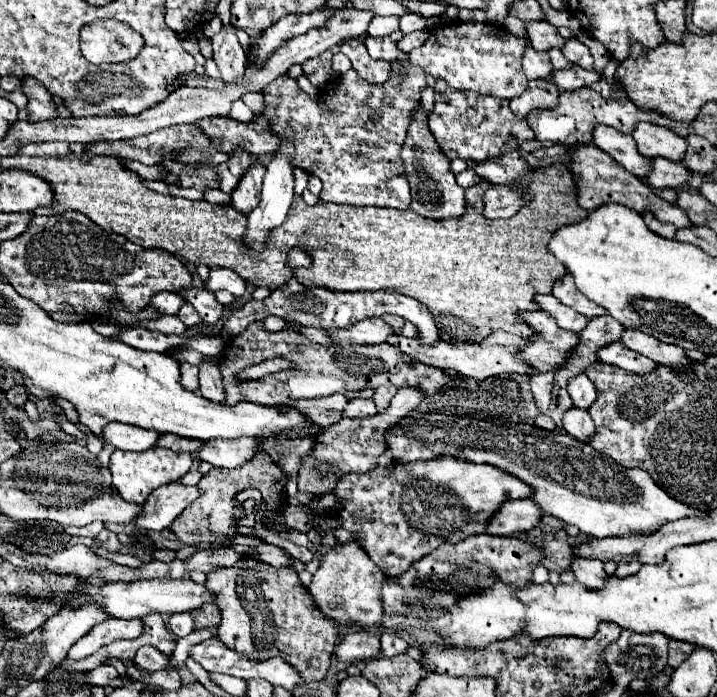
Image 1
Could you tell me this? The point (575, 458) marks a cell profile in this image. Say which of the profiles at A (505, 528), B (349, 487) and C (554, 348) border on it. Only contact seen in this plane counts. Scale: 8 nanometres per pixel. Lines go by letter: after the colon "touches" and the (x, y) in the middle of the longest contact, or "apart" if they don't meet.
A: touches (537, 505)
B: touches (472, 462)
C: apart

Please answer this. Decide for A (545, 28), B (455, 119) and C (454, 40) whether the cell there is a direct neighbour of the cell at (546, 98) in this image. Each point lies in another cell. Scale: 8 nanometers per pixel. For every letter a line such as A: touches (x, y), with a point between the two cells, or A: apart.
A: apart
B: touches (513, 112)
C: touches (521, 93)

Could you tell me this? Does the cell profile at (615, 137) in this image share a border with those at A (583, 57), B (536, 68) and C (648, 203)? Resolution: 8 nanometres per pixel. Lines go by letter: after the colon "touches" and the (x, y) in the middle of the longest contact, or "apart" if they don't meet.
A: apart
B: apart
C: touches (617, 162)

